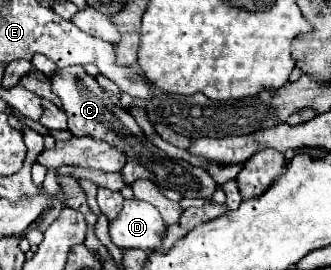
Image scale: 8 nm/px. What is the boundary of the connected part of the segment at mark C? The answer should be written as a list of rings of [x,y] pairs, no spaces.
[[[82,65],[56,69],[50,75],[50,83],[52,83],[52,91],[62,99],[62,109],[68,113],[68,129],[76,137],[88,135],[92,139],[106,141],[108,145],[120,149],[126,155],[126,165],[122,167],[122,175],[124,175],[126,183],[134,183],[138,179],[148,179],[148,181],[156,183],[158,187],[178,191],[182,197],[212,199],[214,191],[218,189],[212,175],[206,169],[196,167],[184,159],[178,159],[178,171],[176,171],[176,161],[170,159],[164,151],[160,151],[146,139],[144,131],[138,127],[134,117],[126,109],[116,107],[112,103],[112,99],[106,95],[106,91],[98,85],[98,81],[94,77],[90,77]]]

